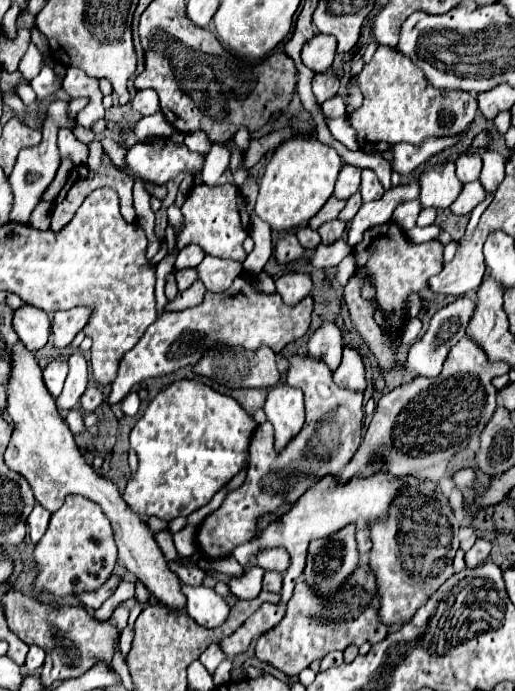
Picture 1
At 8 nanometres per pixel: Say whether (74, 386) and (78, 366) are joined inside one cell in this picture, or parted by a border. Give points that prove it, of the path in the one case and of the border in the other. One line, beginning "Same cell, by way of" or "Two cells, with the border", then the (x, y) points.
Same cell, by way of (80, 377)

